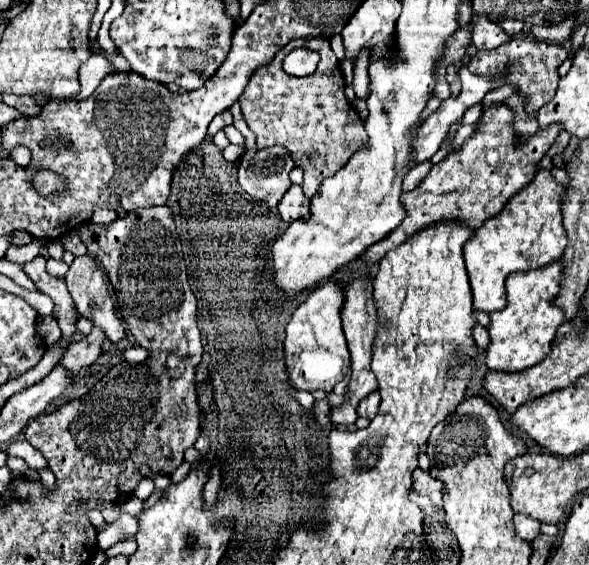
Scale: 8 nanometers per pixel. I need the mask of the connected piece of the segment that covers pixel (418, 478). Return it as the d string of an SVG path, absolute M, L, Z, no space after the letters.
M416 468L412 474L412 488L422 496L428 496L436 506L442 506L442 482L430 478L428 471Z

